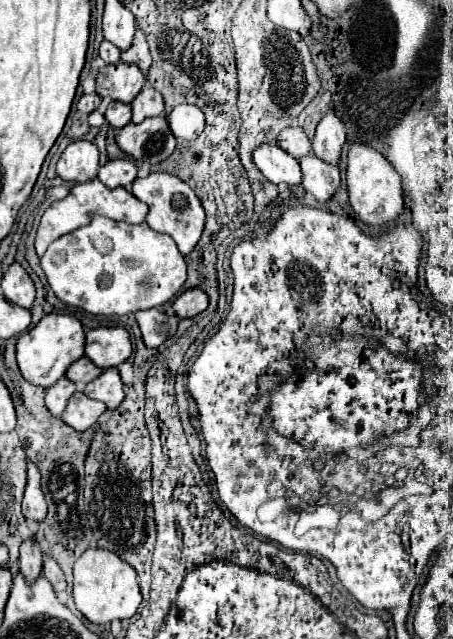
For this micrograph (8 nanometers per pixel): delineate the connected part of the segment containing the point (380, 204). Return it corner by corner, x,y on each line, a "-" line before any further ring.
350,145
348,151
348,193
350,205
360,221
372,227
388,227
398,221
404,211
404,191
400,185
400,177
394,167
370,145

